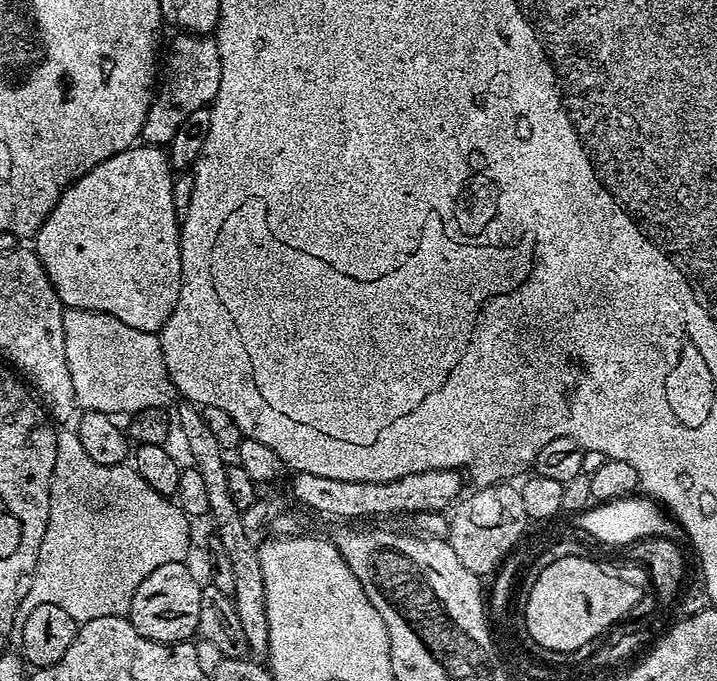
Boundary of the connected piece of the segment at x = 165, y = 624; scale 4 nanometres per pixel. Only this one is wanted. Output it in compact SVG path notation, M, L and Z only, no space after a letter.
M178 560L166 562L166 566L158 566L158 570L148 575L142 581L142 586L138 586L138 590L134 590L127 617L138 634L154 642L179 644L191 641L192 635L195 637L199 633L204 588L196 581L195 574L188 566Z

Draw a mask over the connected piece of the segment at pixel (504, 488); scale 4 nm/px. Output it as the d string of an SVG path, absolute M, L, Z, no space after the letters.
M515 483L485 484L475 491L473 496L465 495L455 505L446 539L454 554L462 558L462 566L484 578L487 577L487 572L495 573L513 549L525 539L524 531L530 527L530 521L526 514L526 505L522 502L522 494Z

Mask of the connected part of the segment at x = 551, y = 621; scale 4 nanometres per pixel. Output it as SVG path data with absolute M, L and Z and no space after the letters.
M560 557L556 562L546 567L538 574L538 578L527 589L528 601L525 604L525 628L529 636L538 642L539 646L554 651L574 651L586 642L604 636L607 628L615 629L629 615L632 607L641 598L641 589L636 589L628 580L607 572L600 564L595 564L592 558Z

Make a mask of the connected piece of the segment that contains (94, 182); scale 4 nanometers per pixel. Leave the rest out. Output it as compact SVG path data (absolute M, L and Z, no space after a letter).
M141 143L114 154L114 158L106 158L94 170L87 172L82 178L75 180L62 194L60 201L54 206L54 210L46 218L46 222L41 226L40 231L34 237L34 251L44 264L45 272L52 282L53 288L57 292L63 306L67 308L81 308L86 311L104 312L118 318L125 328L159 333L164 325L168 323L170 314L178 306L180 297L180 287L184 281L184 271L182 270L182 254L180 253L180 229L182 227L181 217L176 215L174 206L174 169L169 161L168 153L163 147Z

